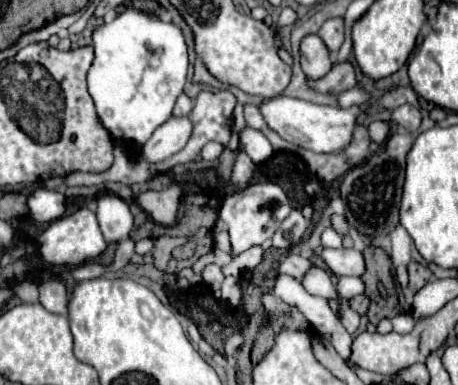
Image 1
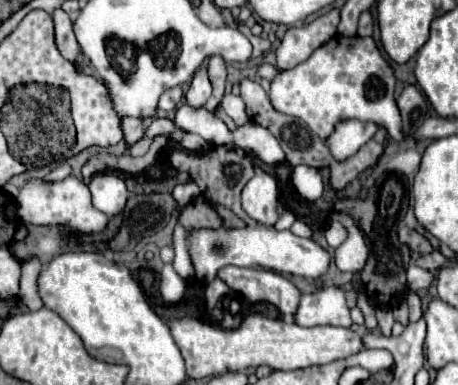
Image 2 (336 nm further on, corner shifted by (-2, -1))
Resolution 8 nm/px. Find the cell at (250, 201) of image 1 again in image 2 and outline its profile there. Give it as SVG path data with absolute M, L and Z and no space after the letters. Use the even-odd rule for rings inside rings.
M256 169L254 177L246 183L242 191L242 209L258 225L272 227L278 221L278 183L272 175Z

